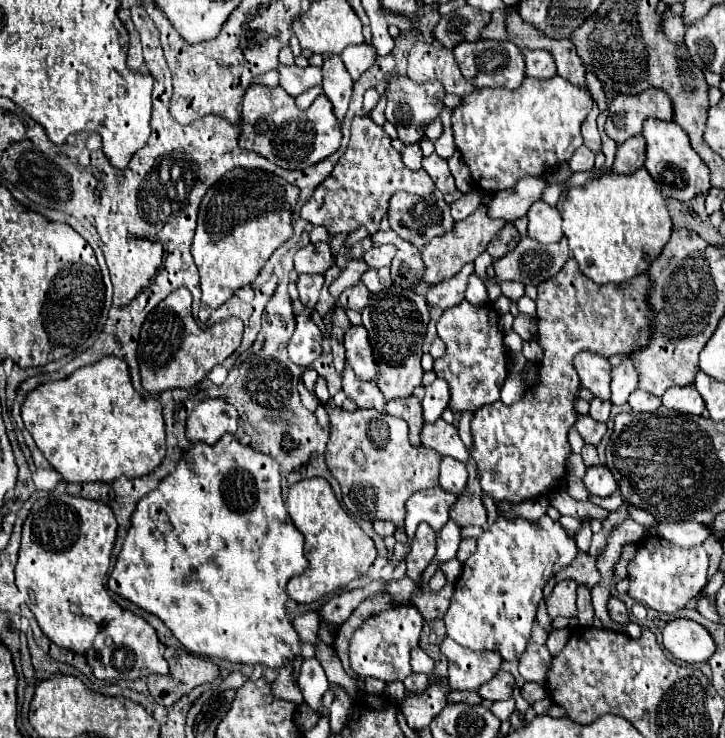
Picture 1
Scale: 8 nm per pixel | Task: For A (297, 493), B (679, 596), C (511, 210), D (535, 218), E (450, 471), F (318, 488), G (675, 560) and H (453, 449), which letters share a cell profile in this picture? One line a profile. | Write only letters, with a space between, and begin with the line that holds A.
A F
B G
C
D
E
H

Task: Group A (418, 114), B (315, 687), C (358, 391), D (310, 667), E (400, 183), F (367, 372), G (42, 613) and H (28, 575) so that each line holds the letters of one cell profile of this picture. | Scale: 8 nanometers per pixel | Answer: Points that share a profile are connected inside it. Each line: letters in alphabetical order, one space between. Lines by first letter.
A
B D
C
E
F
G H

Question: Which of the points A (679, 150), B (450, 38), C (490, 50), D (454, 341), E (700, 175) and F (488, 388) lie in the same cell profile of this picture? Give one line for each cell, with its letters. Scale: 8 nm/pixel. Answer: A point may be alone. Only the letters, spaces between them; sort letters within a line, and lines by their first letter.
A E
B
C
D F

